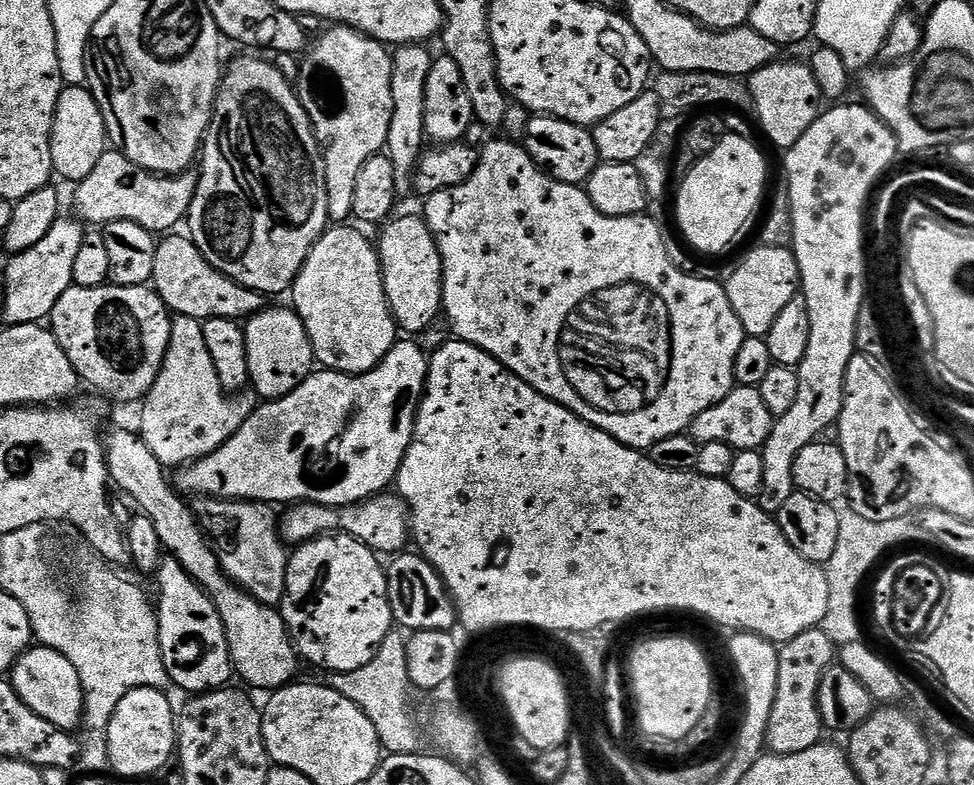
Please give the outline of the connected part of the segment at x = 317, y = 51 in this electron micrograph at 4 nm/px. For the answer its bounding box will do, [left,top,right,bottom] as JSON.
[294,26,394,222]

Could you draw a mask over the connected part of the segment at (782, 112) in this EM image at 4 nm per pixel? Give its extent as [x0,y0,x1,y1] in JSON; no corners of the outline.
[746,58,822,150]

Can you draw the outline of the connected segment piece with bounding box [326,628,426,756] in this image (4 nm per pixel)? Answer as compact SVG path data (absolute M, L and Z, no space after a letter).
M398 628L388 631L374 658L359 670L331 673L326 680L329 688L349 698L378 731L381 747L389 755L408 756L421 753L426 734L412 708L412 687L407 675L407 637Z

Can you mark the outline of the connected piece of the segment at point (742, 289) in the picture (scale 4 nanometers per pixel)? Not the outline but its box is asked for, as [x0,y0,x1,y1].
[726,246,801,337]

